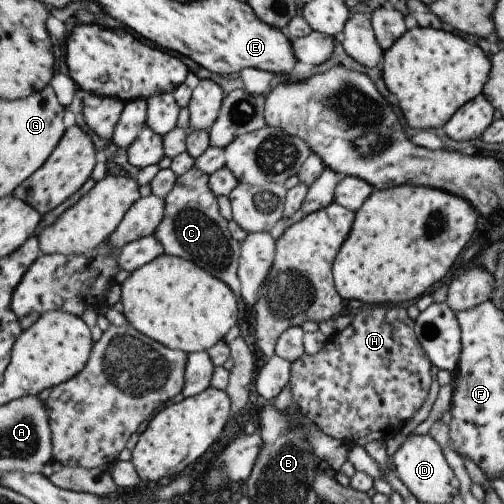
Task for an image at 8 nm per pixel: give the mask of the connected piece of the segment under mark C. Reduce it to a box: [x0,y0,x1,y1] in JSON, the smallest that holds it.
[152,165,240,296]

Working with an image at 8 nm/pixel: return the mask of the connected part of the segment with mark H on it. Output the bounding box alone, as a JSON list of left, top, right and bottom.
[287,304,431,448]

